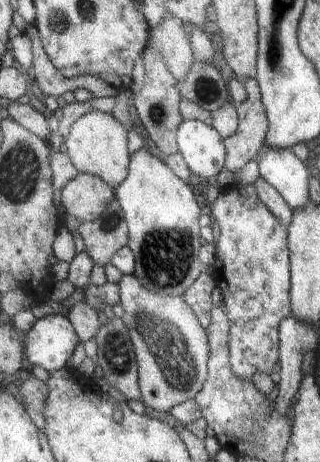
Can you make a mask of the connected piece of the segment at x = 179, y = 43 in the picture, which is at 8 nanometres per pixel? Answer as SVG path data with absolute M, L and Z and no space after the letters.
M168 17L153 30L149 41L166 58L166 65L173 76L178 81L184 81L194 63L192 42L184 22L179 17Z

